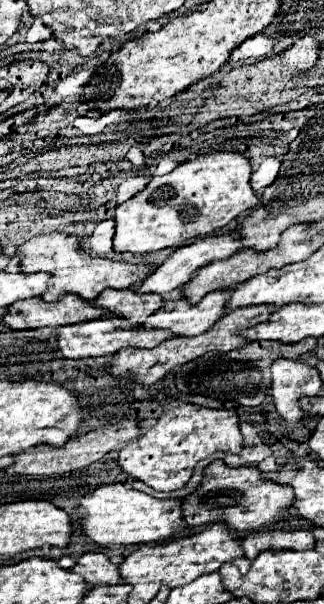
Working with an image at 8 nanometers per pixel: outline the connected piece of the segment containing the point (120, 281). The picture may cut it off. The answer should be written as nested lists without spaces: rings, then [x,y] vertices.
[[[52,232],[52,234],[42,234],[42,236],[30,238],[28,242],[20,244],[16,248],[16,256],[20,260],[20,272],[52,274],[52,282],[48,284],[48,288],[42,296],[46,302],[60,298],[60,294],[76,294],[82,300],[94,300],[104,288],[118,288],[118,290],[134,288],[140,282],[144,282],[144,278],[152,272],[152,268],[146,264],[128,264],[128,262],[106,260],[106,258],[92,258],[90,254],[86,254],[80,248],[78,236],[62,234],[62,232]]]

